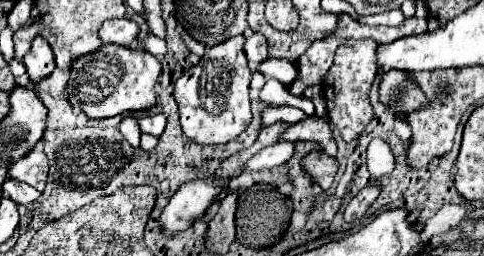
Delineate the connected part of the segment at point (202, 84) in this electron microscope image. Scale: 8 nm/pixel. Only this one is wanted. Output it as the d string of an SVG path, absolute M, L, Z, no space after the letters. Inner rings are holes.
M235 36L209 48L209 54L203 56L197 66L191 66L175 82L175 100L179 104L181 130L197 144L227 144L249 126L251 70L245 62L243 42L245 36Z

